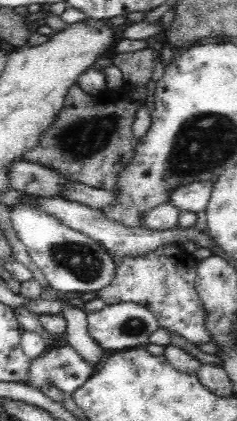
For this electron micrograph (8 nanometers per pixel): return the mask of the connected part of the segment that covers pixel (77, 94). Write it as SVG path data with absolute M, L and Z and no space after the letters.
M150 44L145 49L115 55L113 64L122 72L123 87L114 94L85 93L79 85L72 85L63 109L39 143L23 154L25 160L54 169L70 181L117 193L118 177L133 156L139 141L134 137L133 124L137 111L145 106L135 94L152 81L158 53Z

